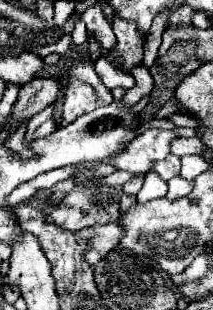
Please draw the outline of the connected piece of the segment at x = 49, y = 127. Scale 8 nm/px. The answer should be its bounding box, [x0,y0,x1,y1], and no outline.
[25,104,57,142]

